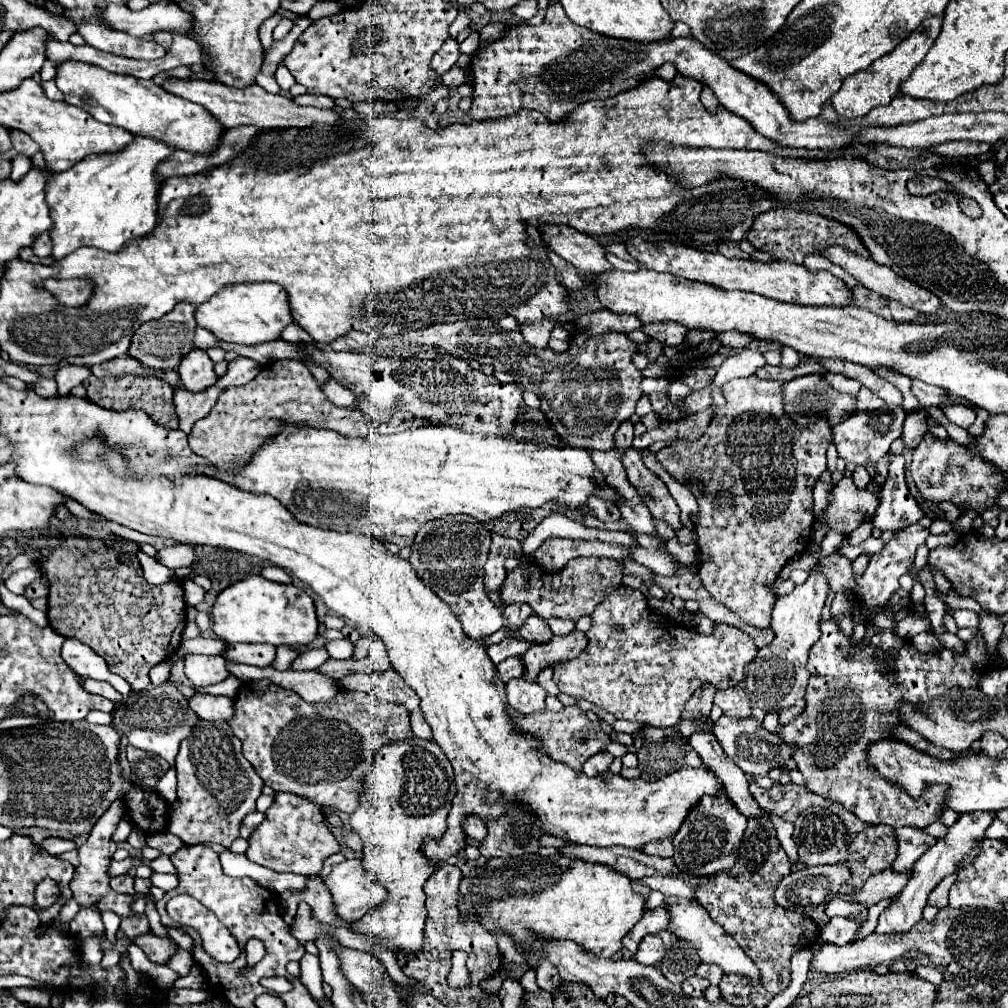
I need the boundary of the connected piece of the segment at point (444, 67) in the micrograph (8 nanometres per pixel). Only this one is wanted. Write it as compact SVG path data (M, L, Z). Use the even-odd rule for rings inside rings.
M446 39L444 45L436 51L436 57L432 57L432 69L438 75L444 75L450 71L450 67L458 61L460 51L458 51L458 41L456 39Z

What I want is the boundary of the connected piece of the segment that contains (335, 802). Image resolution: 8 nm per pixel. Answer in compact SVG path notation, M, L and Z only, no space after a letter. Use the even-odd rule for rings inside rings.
M268 679L242 683L234 701L234 717L228 723L244 745L244 757L252 763L264 785L270 785L274 791L300 793L318 805L332 805L344 813L352 813L358 807L358 785L372 767L380 745L412 737L404 705L382 703L372 695L352 691L340 691L330 703L306 703L294 691L286 691Z

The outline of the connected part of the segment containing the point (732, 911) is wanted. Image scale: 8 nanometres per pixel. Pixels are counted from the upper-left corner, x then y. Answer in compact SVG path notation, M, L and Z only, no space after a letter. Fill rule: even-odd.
M750 817L744 831L744 839L738 849L738 861L728 871L716 873L716 879L704 887L696 887L698 903L710 913L710 917L732 935L738 945L756 961L764 983L774 991L784 991L790 983L790 957L798 947L814 945L818 939L816 923L808 923L804 915L786 911L774 903L774 887L780 877L792 871L790 859L776 839L776 829L770 817Z

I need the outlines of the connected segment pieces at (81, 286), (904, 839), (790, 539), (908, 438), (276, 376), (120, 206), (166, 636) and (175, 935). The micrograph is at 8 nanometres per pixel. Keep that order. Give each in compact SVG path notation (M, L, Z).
M48 279L46 289L52 291L62 305L80 307L80 305L84 305L88 301L90 291L92 291L92 283L88 279L76 279L76 281Z
M900 827L900 829L894 829L894 833L896 833L896 841L898 841L898 857L892 865L892 869L896 869L896 873L910 875L912 865L920 859L920 855L930 845L936 843L936 839L916 827Z
M756 375L750 377L740 377L740 379L732 379L728 383L724 383L722 393L726 397L726 405L716 407L714 417L708 423L706 433L696 439L696 441L688 441L688 439L674 439L670 445L666 445L664 449L660 449L656 453L656 461L680 483L684 483L696 497L700 513L698 513L698 521L696 521L696 535L698 535L698 575L706 587L706 591L722 605L726 605L730 611L734 611L742 621L746 621L748 625L754 625L758 629L766 629L770 627L770 619L772 619L772 607L776 603L776 593L772 589L772 585L776 583L778 573L782 571L782 567L802 555L806 551L806 545L810 543L810 531L812 531L812 523L814 523L814 501L812 501L812 487L818 481L820 473L826 471L826 449L832 443L832 425L826 417L818 417L814 423L810 423L808 427L800 427L796 421L792 421L786 413L784 413L784 403L782 403L782 389L784 383L776 381L776 379L758 379Z
M920 407L918 411L914 411L906 417L904 427L902 427L902 441L904 441L906 449L916 449L916 445L928 431L928 425L924 423L926 417L928 417L928 413L924 411L924 407Z
M294 359L274 361L266 365L262 371L264 375L256 375L254 381L242 387L226 389L212 413L200 419L190 433L190 447L196 455L212 461L222 463L224 467L244 465L250 455L274 433L280 429L280 421L286 423L306 423L312 427L326 427L348 437L366 437L370 433L366 415L360 409L342 409L332 405L324 393L320 391L318 383L314 381L312 373L306 369L304 363Z
M134 135L132 143L116 153L92 155L76 163L68 173L56 173L46 185L46 201L54 221L52 257L62 259L82 245L118 251L126 241L154 231L162 187L158 165L172 153L174 147L162 139Z
M62 537L32 539L30 547L52 549L48 557L38 559L38 565L50 583L50 627L62 637L72 637L92 647L100 657L106 659L112 673L130 683L132 691L144 691L150 685L150 669L164 659L170 659L180 647L180 631L186 627L186 603L182 587L176 581L160 587L148 587L136 559L120 563L118 553L138 551L138 547L130 541L120 541L108 549L106 543L98 539L90 541Z
M168 929L168 933L170 933L170 937L172 937L182 949L192 951L192 939L190 939L184 931L180 931L180 929Z

